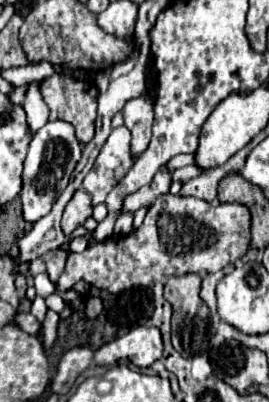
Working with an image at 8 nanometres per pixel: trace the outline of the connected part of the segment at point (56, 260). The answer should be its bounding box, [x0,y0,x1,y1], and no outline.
[46,248,70,284]

